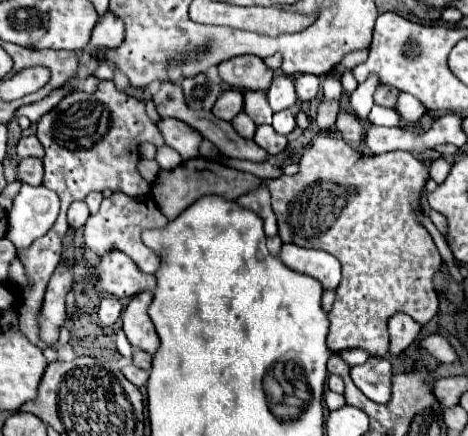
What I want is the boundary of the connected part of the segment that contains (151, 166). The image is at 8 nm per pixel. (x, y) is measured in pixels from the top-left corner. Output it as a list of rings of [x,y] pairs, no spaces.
[[[141,160],[139,162],[139,172],[147,182],[153,182],[159,172],[159,164],[155,160]]]

